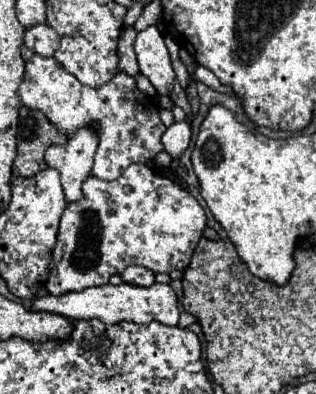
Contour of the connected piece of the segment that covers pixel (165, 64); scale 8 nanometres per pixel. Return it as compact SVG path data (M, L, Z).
M149 26L147 30L137 34L135 54L141 74L145 74L151 80L151 84L159 94L169 94L173 90L175 72L163 36L155 26Z

